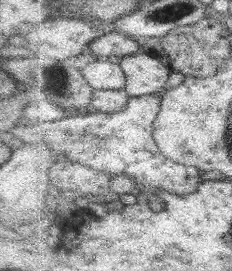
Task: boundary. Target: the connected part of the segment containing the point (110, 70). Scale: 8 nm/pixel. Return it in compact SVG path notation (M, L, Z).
M106 59L96 60L81 67L84 77L96 90L118 90L126 88L126 74L120 64L109 62Z

